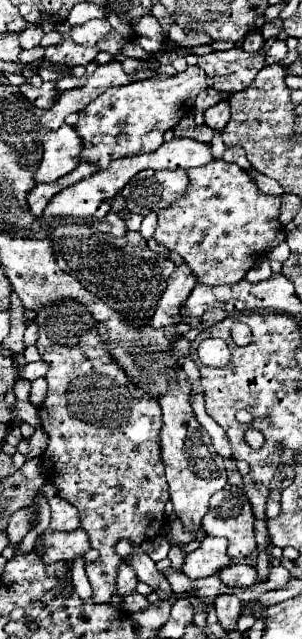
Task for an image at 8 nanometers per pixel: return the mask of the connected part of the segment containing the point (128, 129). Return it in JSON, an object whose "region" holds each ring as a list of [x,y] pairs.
{"region":[[[198,65],[188,67],[176,77],[158,75],[156,79],[136,81],[126,87],[110,87],[80,111],[80,119],[74,125],[82,139],[78,161],[106,169],[114,159],[156,151],[164,143],[162,135],[190,113],[190,109],[182,107],[192,103],[206,87],[206,73]]]}

